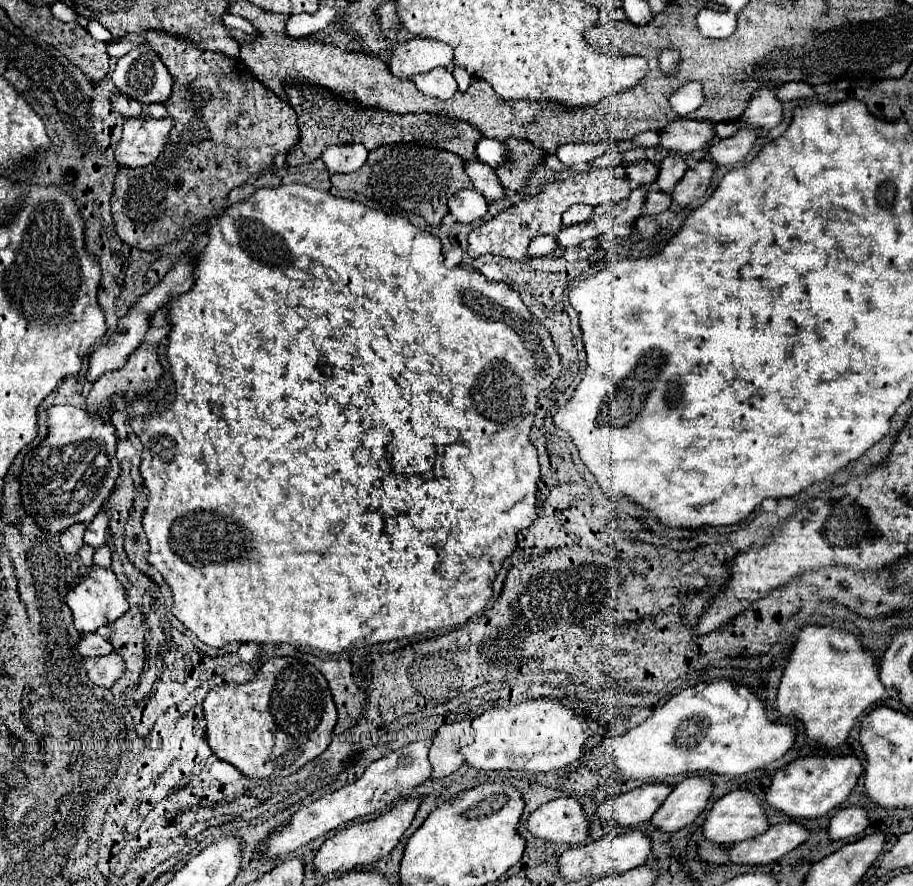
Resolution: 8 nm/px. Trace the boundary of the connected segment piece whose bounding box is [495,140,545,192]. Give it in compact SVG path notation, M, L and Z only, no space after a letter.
M505 140L511 152L511 162L497 168L497 176L507 190L523 192L535 168L545 162L545 152L525 140Z

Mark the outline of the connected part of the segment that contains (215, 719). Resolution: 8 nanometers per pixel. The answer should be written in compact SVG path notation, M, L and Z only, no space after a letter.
M273 658L267 660L257 672L255 680L241 686L223 686L213 688L205 702L205 720L207 720L207 742L213 754L233 764L241 774L249 778L273 778L273 776L291 776L307 762L321 756L331 744L331 732L337 724L337 708L323 674L313 668L309 662L299 658Z

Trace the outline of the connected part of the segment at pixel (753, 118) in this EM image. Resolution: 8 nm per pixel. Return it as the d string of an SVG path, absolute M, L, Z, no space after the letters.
M763 86L753 92L741 120L747 122L747 128L771 130L781 122L781 104L775 98L775 88Z

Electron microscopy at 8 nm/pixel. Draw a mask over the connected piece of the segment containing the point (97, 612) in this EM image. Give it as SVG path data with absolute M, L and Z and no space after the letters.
M93 566L85 576L77 578L77 582L69 588L65 600L73 612L75 628L81 634L93 634L101 626L113 624L117 618L121 618L127 612L127 596L121 582L115 578L113 572L103 570L101 566Z

